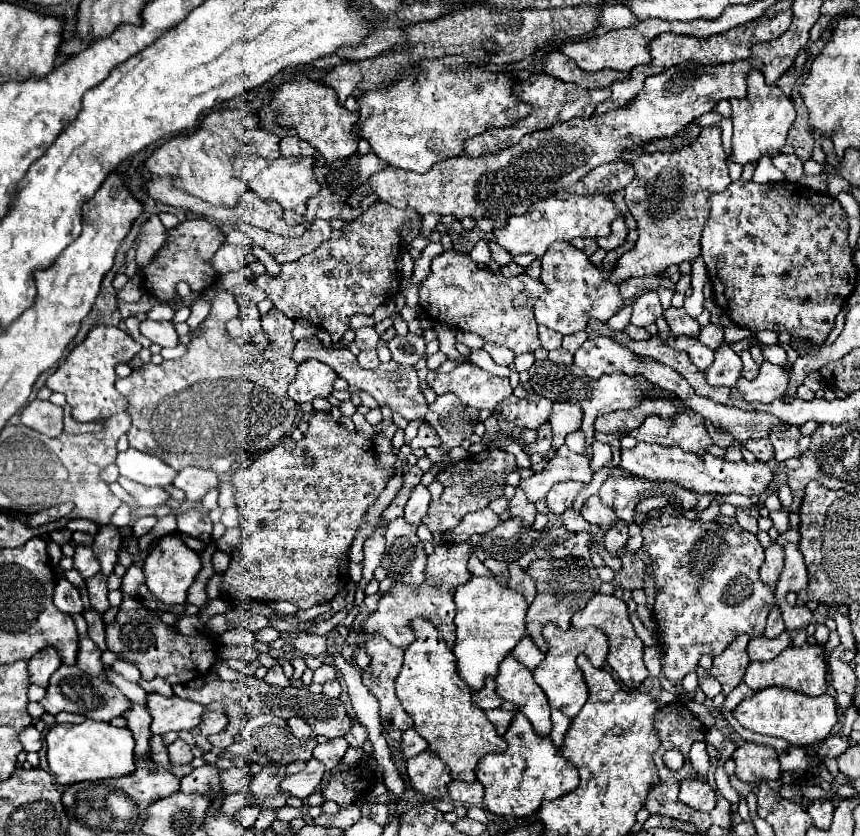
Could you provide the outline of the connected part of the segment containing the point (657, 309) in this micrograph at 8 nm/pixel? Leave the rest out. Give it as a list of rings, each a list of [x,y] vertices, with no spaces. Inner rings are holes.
[[[643,292],[637,302],[633,304],[633,316],[631,316],[631,324],[635,326],[649,326],[655,322],[655,318],[659,318],[663,314],[661,302],[657,292]]]

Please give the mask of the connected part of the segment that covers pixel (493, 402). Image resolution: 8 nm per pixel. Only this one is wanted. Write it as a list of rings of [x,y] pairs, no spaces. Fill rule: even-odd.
[[[463,362],[447,374],[437,374],[431,388],[437,396],[451,392],[465,406],[473,406],[477,410],[493,410],[513,394],[509,378],[493,376],[471,362]]]

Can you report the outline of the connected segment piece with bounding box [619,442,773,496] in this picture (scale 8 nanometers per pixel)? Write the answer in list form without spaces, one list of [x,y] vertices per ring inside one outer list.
[[[639,442],[635,448],[631,450],[621,450],[621,470],[635,474],[635,476],[643,476],[643,478],[651,478],[651,480],[669,480],[669,482],[677,482],[683,484],[685,488],[697,492],[697,494],[745,494],[745,496],[753,496],[753,494],[761,494],[765,492],[765,488],[769,486],[773,472],[765,462],[757,462],[757,464],[749,464],[745,460],[741,462],[727,462],[723,458],[715,458],[711,454],[705,454],[703,458],[697,458],[691,452],[685,452],[681,448],[663,448],[657,444],[645,444]]]

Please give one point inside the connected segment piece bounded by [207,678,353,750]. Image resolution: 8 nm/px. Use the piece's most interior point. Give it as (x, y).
(327, 716)

